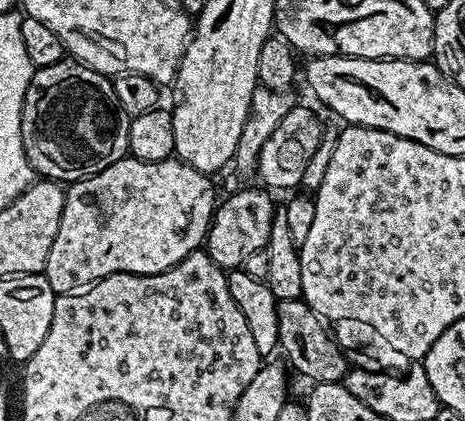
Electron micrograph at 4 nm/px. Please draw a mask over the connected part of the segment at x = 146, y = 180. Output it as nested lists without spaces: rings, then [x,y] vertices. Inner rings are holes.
[[[126,156],[103,168],[103,172],[76,179],[70,185],[73,187],[65,190],[59,232],[55,232],[55,244],[47,252],[47,284],[56,295],[71,294],[112,274],[158,274],[179,264],[194,250],[202,249],[209,236],[213,211],[219,202],[213,181],[210,175],[191,168],[176,156],[154,162]]]

